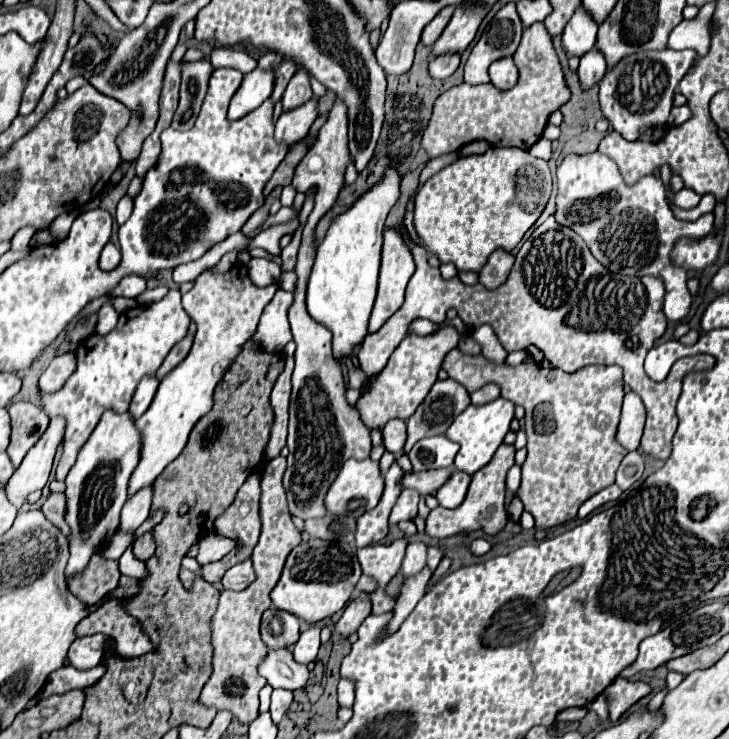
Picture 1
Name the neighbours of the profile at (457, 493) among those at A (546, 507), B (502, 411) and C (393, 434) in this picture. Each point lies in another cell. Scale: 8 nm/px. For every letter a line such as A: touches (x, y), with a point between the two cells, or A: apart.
A: apart
B: touches (462, 471)
C: apart

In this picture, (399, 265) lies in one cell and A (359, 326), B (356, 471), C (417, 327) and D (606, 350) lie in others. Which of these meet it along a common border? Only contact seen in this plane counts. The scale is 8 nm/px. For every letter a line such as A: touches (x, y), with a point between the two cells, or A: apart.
A: touches (377, 280)
B: apart
C: apart
D: touches (405, 287)

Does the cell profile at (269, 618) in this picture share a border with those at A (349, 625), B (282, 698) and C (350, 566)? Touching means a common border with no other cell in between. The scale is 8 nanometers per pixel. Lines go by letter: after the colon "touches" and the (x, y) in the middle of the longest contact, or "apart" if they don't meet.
A: apart
B: apart
C: touches (289, 612)

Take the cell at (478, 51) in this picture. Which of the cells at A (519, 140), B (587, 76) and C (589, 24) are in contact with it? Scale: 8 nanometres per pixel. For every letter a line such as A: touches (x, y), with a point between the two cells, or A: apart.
A: touches (476, 84)
B: apart
C: apart

